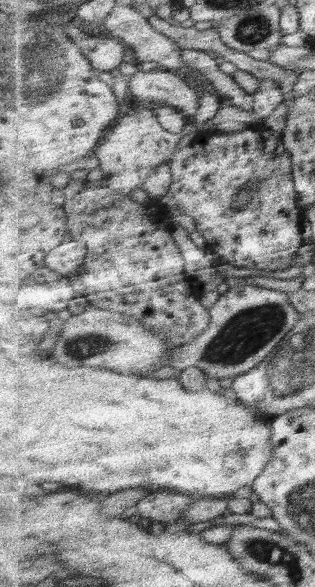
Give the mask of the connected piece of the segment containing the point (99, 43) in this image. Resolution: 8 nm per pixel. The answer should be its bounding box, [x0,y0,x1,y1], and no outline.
[79,36,133,71]

